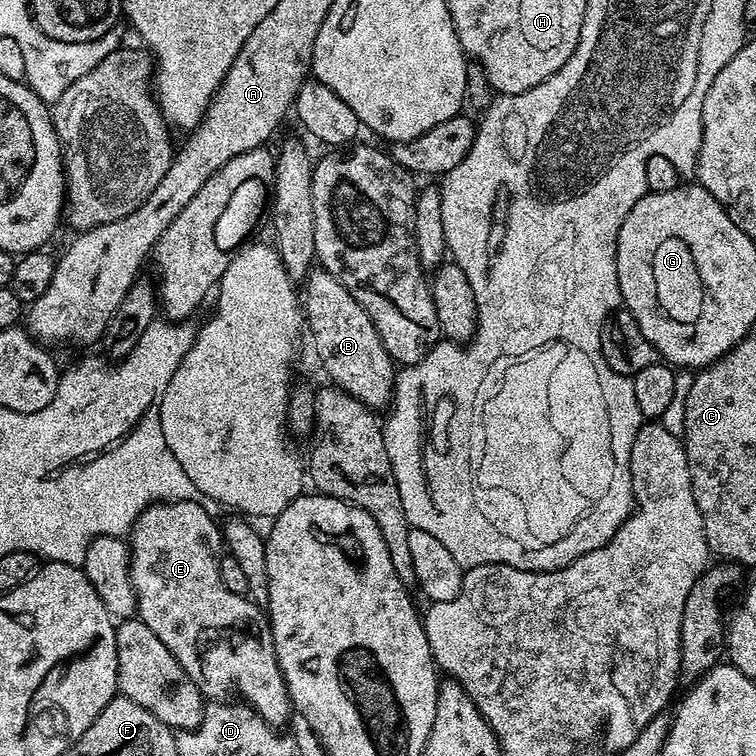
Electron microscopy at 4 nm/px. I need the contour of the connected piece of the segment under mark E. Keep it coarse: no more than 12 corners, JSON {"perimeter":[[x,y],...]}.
{"perimeter":[[195,500],[132,523],[138,618],[212,702],[293,715],[265,609]]}

